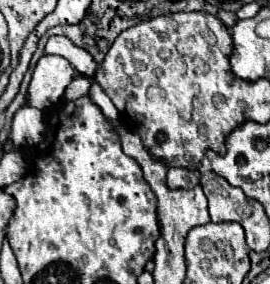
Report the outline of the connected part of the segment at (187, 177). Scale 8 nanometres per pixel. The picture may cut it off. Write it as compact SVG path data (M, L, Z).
M181 166L177 168L169 168L167 174L167 186L169 188L195 188L199 184L199 170L181 170Z

